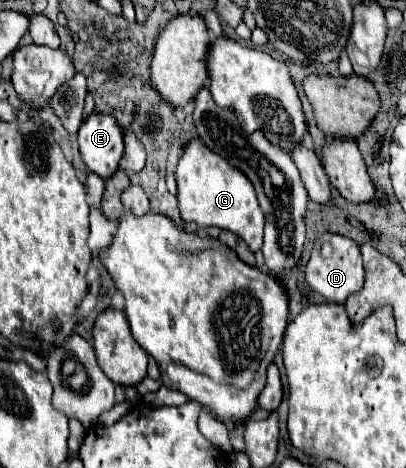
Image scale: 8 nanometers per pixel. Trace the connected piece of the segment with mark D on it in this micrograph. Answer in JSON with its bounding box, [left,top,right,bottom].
[304,234,364,304]

